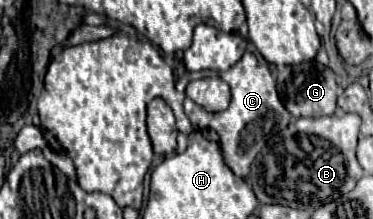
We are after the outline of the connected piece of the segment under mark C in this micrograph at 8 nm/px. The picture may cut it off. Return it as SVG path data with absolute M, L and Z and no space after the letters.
M246 51L242 55L242 59L232 65L226 73L218 73L218 71L200 71L200 73L186 73L178 83L176 89L184 91L186 89L186 81L192 79L200 79L200 77L208 77L208 75L218 75L220 79L224 79L230 85L232 91L232 101L228 105L226 111L220 113L210 113L204 107L196 105L192 99L184 99L184 109L186 115L190 119L190 123L194 125L194 129L214 129L220 135L220 145L222 145L222 153L224 153L224 161L226 165L238 175L238 177L246 177L250 171L250 165L254 161L254 157L260 153L260 149L266 143L266 135L280 131L288 125L290 113L286 111L286 107L280 103L278 91L276 91L276 81L270 73L270 69L266 65L260 65L258 59L254 57L254 53Z

